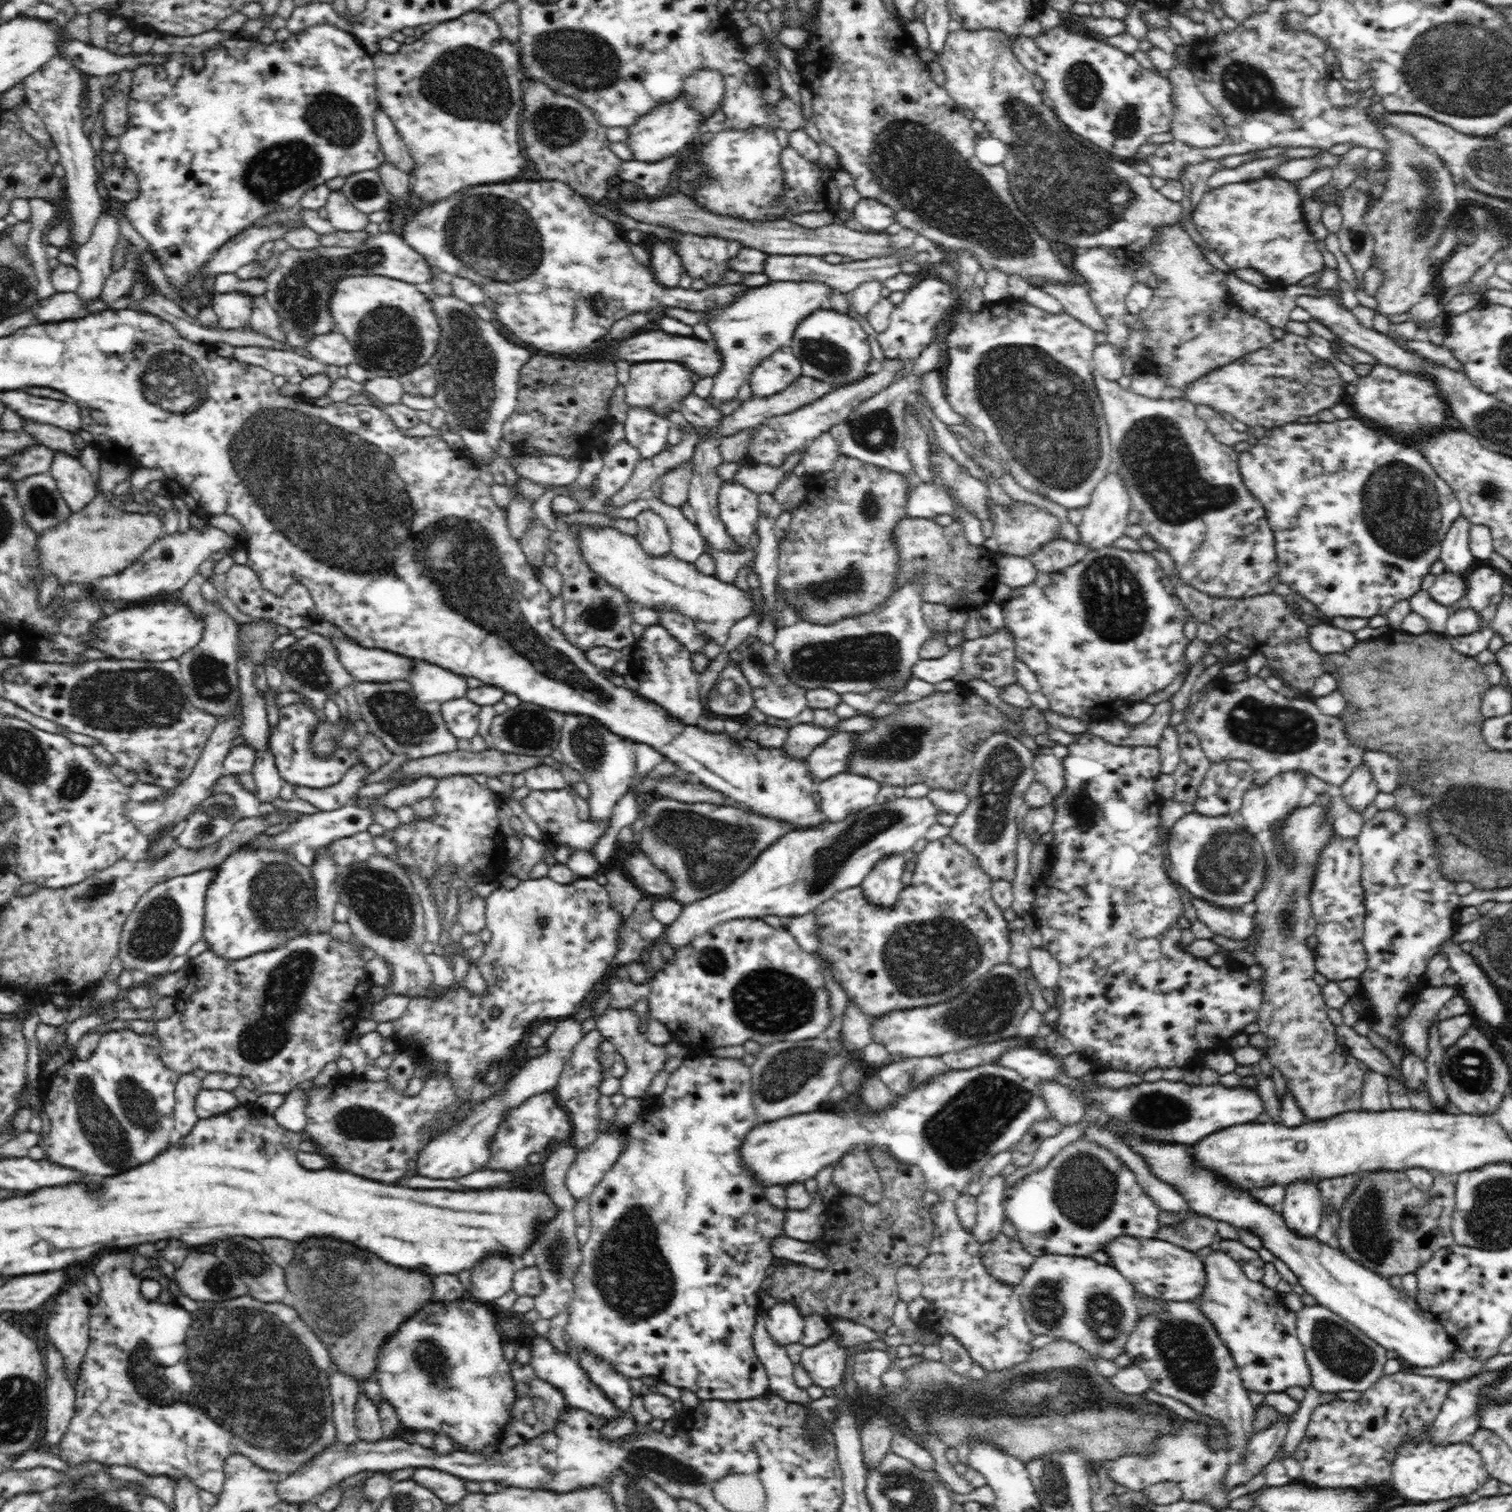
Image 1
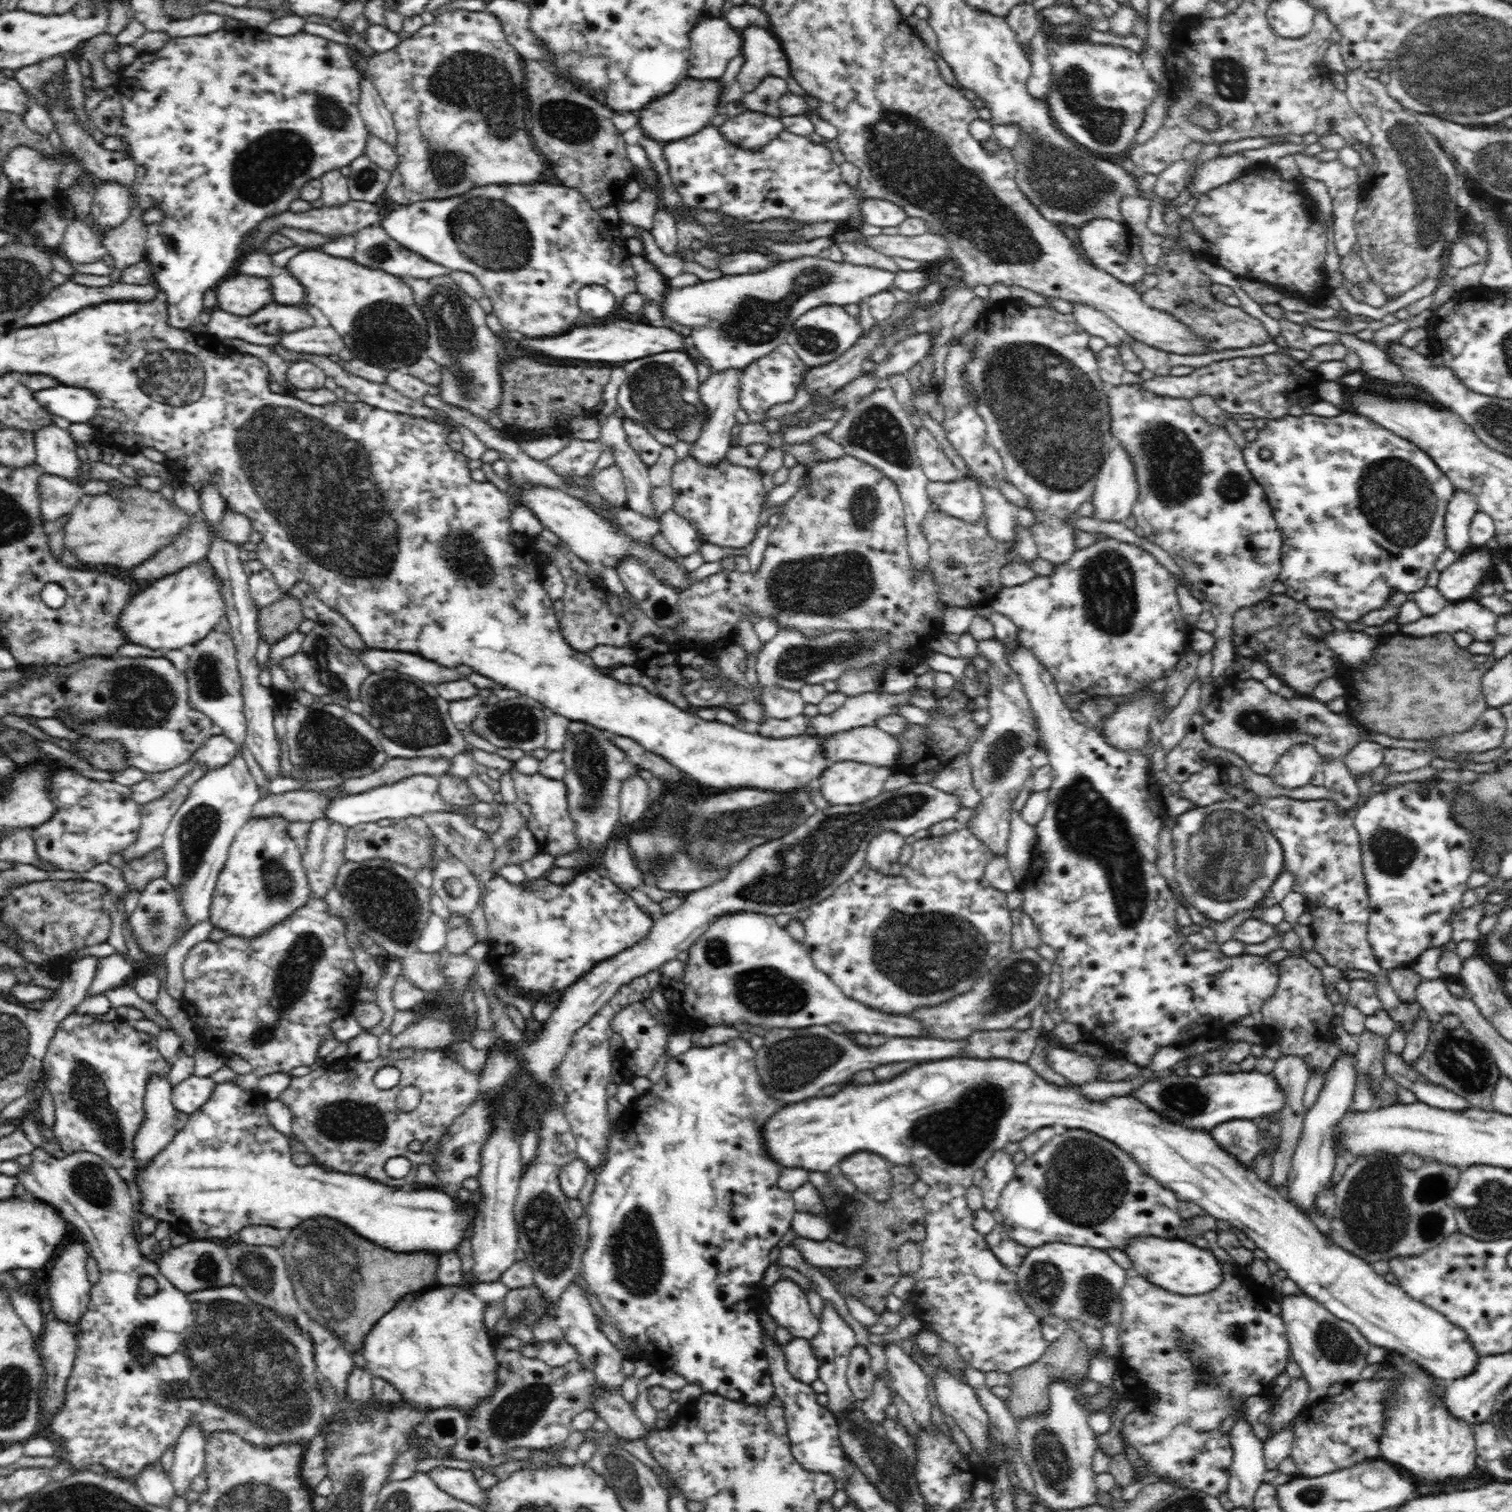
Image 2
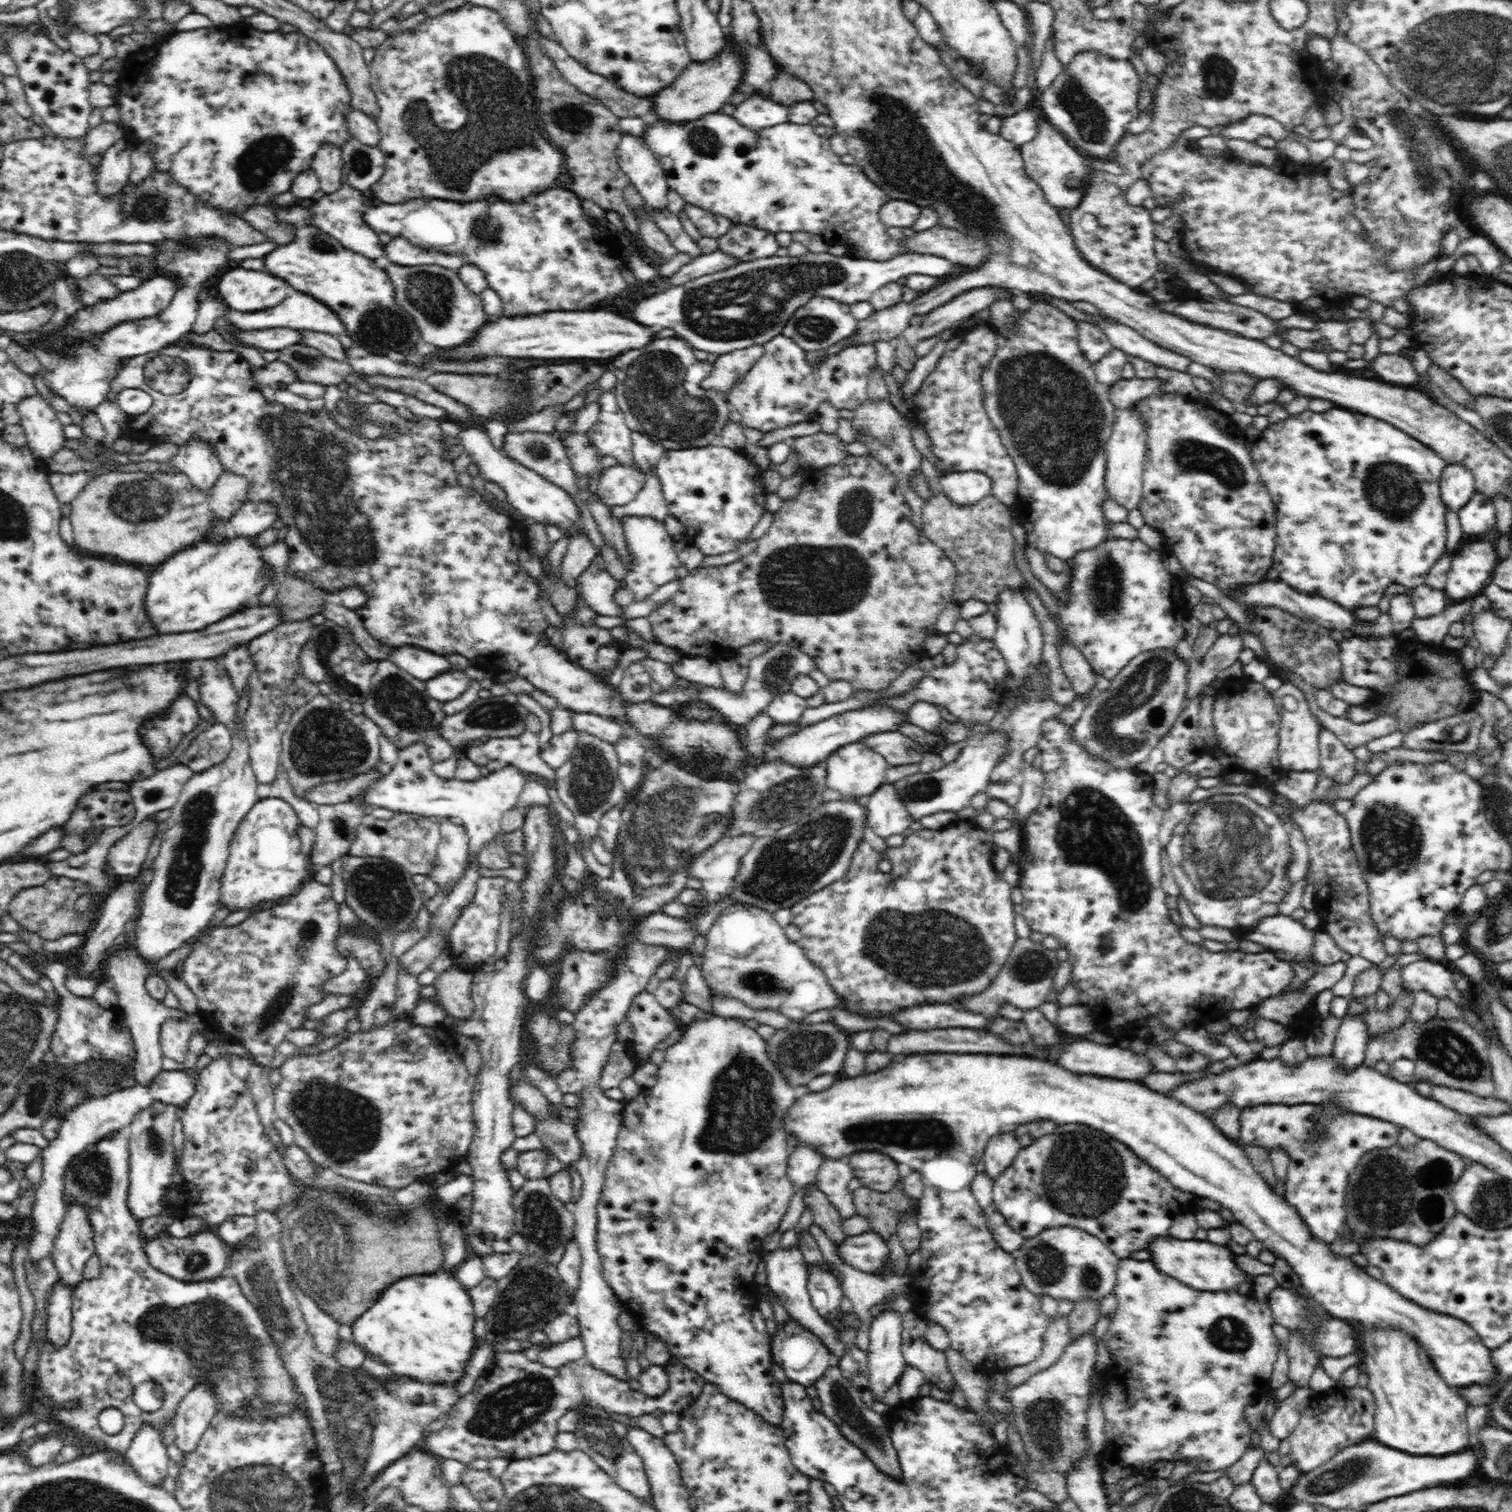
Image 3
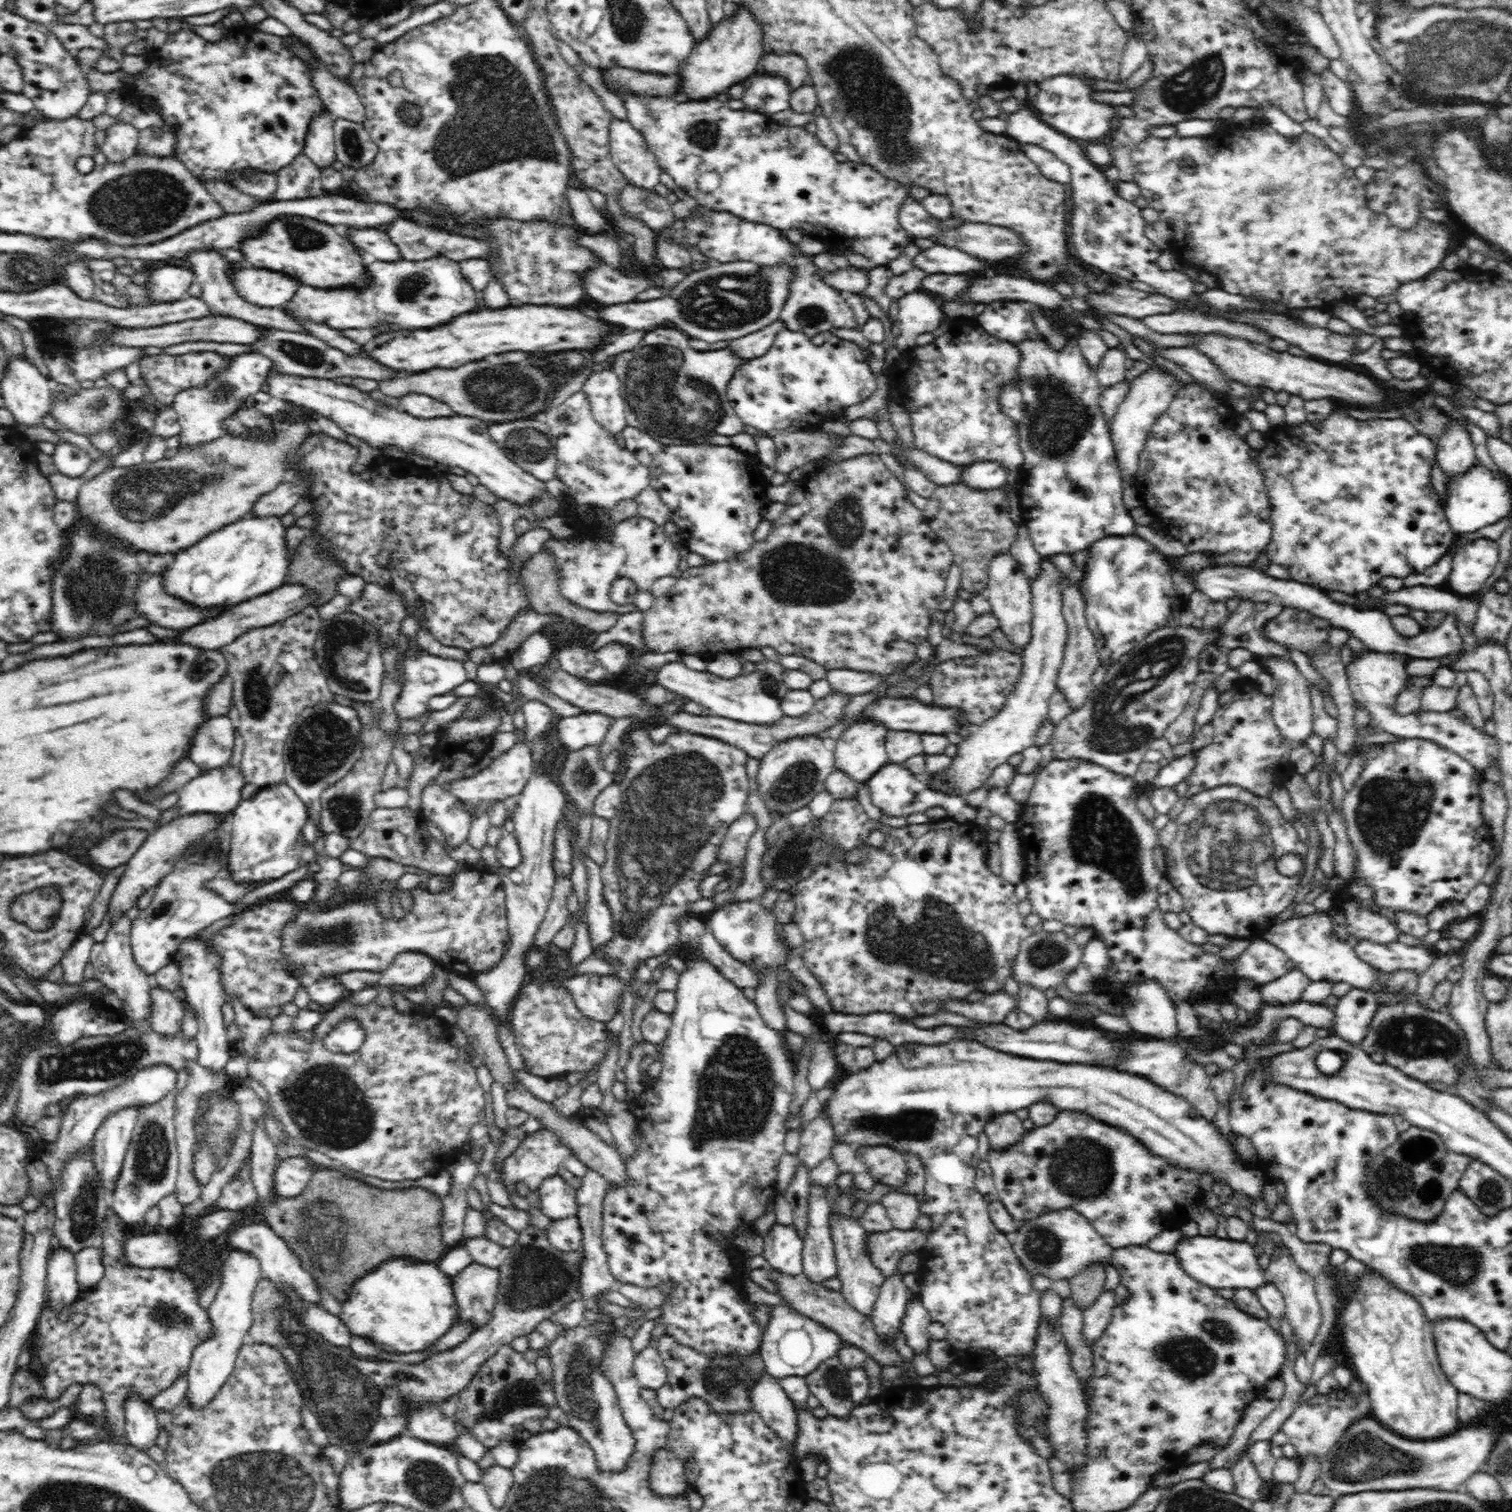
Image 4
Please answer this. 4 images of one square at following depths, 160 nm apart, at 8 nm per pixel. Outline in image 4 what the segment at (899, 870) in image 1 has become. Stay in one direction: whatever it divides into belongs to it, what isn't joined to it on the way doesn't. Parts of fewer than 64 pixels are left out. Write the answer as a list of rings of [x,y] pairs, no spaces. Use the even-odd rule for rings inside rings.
[[[886,762],[866,783],[870,787],[872,804],[880,809],[884,816],[906,818],[914,812],[925,812],[929,808],[938,806],[946,810],[949,818],[960,820],[963,823],[973,822],[976,818],[977,808],[972,808],[970,804],[965,802],[964,798],[955,795],[948,796],[943,792],[931,790],[925,779],[906,770],[901,764]]]

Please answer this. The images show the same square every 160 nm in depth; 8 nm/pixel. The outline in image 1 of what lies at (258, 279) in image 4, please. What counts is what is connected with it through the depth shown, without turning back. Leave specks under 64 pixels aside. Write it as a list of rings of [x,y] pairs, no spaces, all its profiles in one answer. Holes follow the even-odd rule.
[[[242,292],[216,293],[211,296],[210,307],[214,310],[220,329],[239,329],[249,324],[254,295]]]

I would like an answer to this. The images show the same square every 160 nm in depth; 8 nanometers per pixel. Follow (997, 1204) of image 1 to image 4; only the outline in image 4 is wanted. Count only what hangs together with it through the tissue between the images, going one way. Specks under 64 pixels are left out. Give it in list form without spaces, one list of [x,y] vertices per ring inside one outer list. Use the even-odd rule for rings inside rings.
[[[1004,1112],[990,1118],[990,1122],[986,1123],[985,1133],[990,1141],[990,1149],[1000,1152],[1017,1144],[1022,1139],[1025,1130],[1022,1121],[1014,1112]]]

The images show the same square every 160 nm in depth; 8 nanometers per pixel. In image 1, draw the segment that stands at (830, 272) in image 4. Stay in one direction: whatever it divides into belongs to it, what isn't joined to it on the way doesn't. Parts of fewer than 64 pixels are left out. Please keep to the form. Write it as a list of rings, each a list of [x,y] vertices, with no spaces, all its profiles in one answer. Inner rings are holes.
[[[771,281],[761,287],[749,287],[728,307],[719,307],[706,313],[709,322],[707,340],[722,355],[722,368],[713,377],[711,396],[718,402],[732,402],[738,398],[738,389],[750,377],[755,366],[775,350],[790,346],[796,328],[810,314],[830,308],[831,296],[836,292],[823,282]]]

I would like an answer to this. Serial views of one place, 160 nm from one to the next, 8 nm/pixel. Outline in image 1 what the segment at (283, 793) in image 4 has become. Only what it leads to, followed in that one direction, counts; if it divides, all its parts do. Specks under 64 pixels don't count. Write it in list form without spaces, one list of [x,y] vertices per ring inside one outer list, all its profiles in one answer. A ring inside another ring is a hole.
[[[247,843],[236,848],[216,869],[214,882],[206,890],[203,938],[218,956],[238,960],[317,932],[312,873],[291,854],[251,848]]]

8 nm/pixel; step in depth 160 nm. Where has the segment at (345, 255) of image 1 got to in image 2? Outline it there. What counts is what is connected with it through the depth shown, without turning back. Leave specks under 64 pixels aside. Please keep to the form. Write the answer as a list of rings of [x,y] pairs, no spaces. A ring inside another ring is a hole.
[[[366,227],[364,230],[355,234],[356,252],[351,258],[356,264],[367,266],[368,268],[378,268],[385,270],[394,276],[402,278],[434,278],[434,276],[449,275],[451,270],[426,260],[426,258],[419,256],[417,253],[407,250],[402,247],[396,240],[392,240],[387,236],[387,233],[382,227]],[[280,268],[276,276],[270,277],[272,287],[273,302],[282,305],[294,305],[294,307],[309,308],[308,302],[305,301],[306,291],[300,284],[300,281],[286,269]]]

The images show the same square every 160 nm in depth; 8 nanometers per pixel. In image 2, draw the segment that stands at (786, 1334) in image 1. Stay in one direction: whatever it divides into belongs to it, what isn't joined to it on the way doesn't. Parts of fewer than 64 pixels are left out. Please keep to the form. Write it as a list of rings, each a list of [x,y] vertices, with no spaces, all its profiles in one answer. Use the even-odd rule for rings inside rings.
[[[782,1279],[767,1288],[767,1312],[776,1326],[786,1328],[793,1338],[811,1339],[818,1334],[820,1322],[810,1311],[806,1293],[796,1283]]]

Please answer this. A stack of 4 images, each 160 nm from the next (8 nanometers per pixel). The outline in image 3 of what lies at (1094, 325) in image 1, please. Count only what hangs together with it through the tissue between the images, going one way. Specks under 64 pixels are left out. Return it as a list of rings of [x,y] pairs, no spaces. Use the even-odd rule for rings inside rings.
[[[1093,316],[1091,323],[1102,329],[1102,332],[1110,339],[1113,348],[1123,350],[1132,358],[1137,357],[1141,362],[1152,364],[1152,366],[1165,366],[1182,372],[1186,372],[1192,362],[1187,356],[1150,342],[1139,332],[1124,324],[1107,322],[1101,316]]]

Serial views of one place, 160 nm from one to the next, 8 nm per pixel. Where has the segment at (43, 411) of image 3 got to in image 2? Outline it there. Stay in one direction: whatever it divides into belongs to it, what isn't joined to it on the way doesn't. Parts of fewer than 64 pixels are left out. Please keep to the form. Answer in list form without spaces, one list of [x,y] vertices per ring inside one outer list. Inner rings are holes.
[[[55,424],[38,428],[34,432],[34,446],[37,451],[36,463],[46,474],[61,476],[78,485],[81,461],[76,454],[77,443]]]

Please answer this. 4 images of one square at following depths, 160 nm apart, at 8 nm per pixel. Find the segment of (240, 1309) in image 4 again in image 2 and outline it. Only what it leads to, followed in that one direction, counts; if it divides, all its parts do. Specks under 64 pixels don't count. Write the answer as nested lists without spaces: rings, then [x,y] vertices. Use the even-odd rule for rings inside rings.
[[[195,1422],[188,1424],[176,1440],[173,1465],[168,1475],[175,1494],[180,1498],[186,1498],[192,1480],[202,1474],[205,1462],[205,1440],[203,1430]]]

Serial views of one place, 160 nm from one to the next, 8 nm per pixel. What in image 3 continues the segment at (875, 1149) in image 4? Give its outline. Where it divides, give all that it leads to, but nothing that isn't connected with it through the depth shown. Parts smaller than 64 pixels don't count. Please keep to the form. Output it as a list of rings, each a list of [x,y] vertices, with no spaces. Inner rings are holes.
[[[858,1152],[848,1158],[861,1186],[877,1192],[889,1192],[905,1172],[892,1158],[878,1152]]]

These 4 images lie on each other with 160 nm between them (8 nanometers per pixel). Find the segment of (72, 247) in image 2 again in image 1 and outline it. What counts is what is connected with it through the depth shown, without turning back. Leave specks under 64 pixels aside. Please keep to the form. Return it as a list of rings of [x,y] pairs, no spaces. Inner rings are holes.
[[[61,55],[50,58],[36,72],[22,80],[27,102],[52,135],[55,148],[59,152],[58,161],[66,171],[64,209],[67,219],[70,220],[72,241],[80,246],[89,242],[93,226],[106,208],[96,187],[98,175],[94,168],[95,154],[90,137],[82,129],[82,113],[78,107],[86,94],[85,83],[86,77],[81,70],[72,66],[72,62]]]

